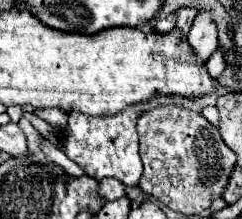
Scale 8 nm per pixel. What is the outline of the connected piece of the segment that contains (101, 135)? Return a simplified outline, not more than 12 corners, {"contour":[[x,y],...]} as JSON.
{"contour":[[139,105],[69,111],[63,153],[93,179],[137,187]]}

